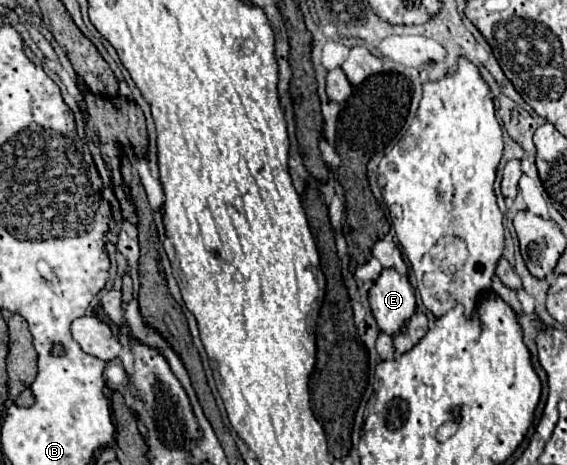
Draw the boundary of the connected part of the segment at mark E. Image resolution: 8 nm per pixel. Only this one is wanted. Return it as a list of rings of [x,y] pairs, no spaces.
[[[385,268],[369,290],[369,304],[381,332],[395,336],[415,312],[415,290],[407,276]]]

